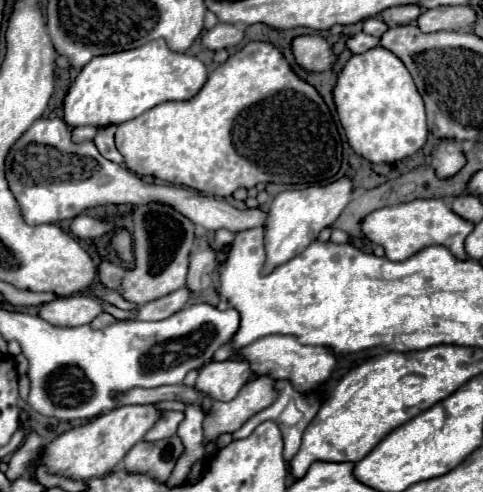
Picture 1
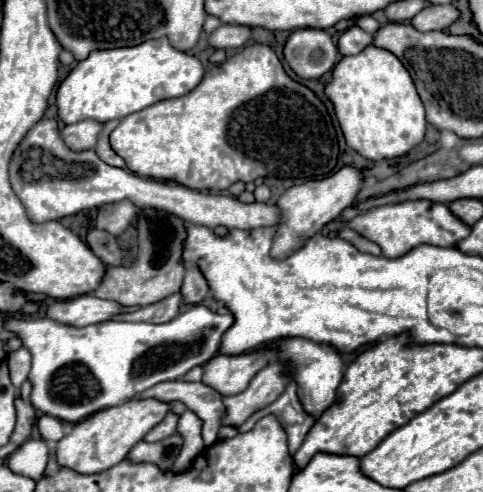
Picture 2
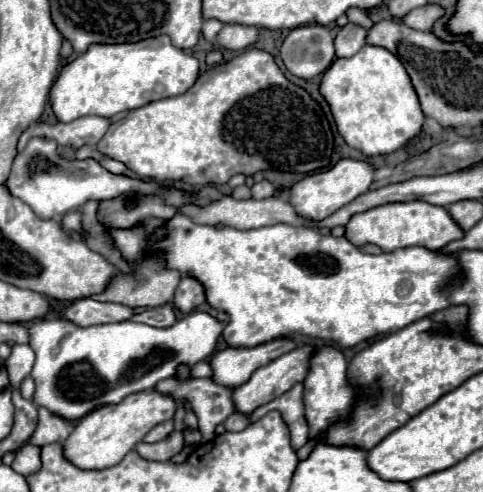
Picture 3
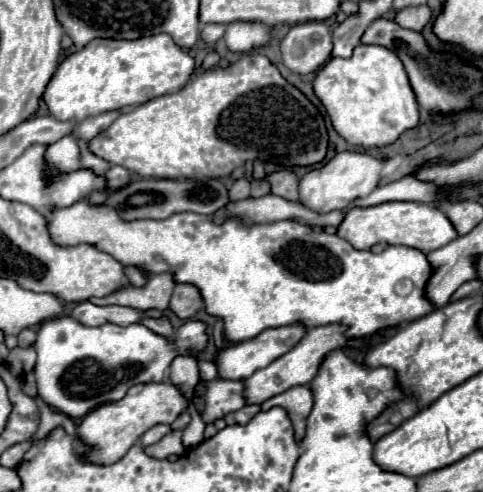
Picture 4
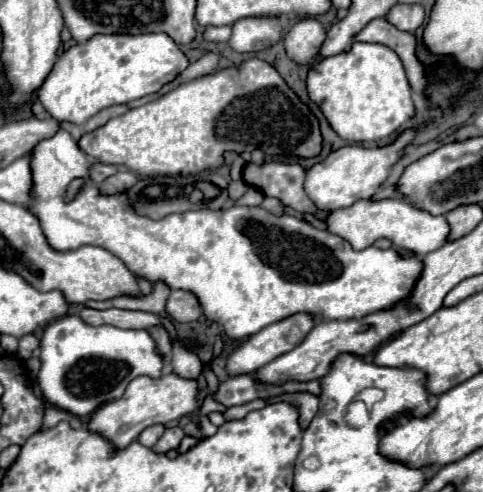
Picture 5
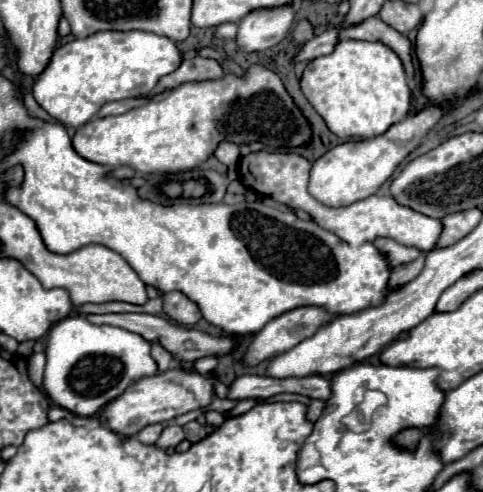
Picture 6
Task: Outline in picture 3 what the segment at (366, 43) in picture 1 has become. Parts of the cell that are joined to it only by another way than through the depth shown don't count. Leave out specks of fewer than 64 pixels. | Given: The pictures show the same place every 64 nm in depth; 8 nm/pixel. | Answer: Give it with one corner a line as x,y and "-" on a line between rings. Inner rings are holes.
348,22
346,26
342,26
338,30
338,34
334,38
336,56
340,56
340,58
354,56
364,46
364,38
366,38
366,28

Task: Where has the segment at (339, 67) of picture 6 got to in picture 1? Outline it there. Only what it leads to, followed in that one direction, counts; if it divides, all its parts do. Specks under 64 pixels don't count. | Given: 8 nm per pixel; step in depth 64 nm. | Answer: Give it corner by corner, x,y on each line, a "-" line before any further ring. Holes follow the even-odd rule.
376,46
352,56
338,72
332,96
348,144
358,156
374,164
408,158
416,154
428,138
422,96
402,60
386,48

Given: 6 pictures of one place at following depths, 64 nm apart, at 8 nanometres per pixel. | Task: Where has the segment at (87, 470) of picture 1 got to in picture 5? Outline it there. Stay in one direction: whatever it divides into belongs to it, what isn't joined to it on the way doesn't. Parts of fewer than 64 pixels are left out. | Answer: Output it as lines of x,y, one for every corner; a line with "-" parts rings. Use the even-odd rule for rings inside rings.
174,372
164,374
156,380
152,380
150,376
138,376
136,380
132,380
132,384
128,384
126,394
120,400
112,400
92,414
88,428
100,432
104,438
114,442
116,448
126,448
132,440
138,438
144,428
154,424
168,424
182,418
184,414
194,412
198,408
198,394
200,388
196,380
180,378

